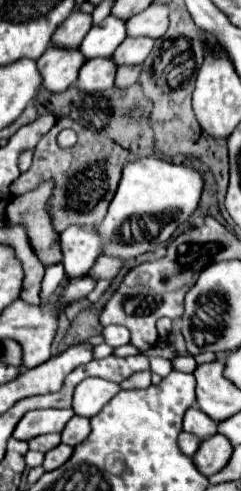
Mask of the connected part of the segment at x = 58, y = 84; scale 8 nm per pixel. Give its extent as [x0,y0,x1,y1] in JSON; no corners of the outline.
[38,47,84,93]

